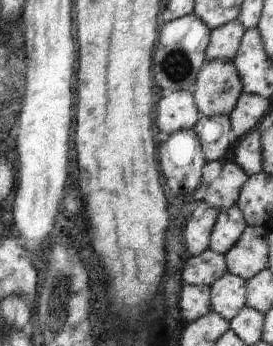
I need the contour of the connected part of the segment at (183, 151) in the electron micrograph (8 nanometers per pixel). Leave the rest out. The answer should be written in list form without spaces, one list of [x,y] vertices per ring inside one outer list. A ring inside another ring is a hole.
[[[194,129],[169,135],[159,146],[159,164],[171,190],[191,197],[201,184],[201,170],[206,160]]]

